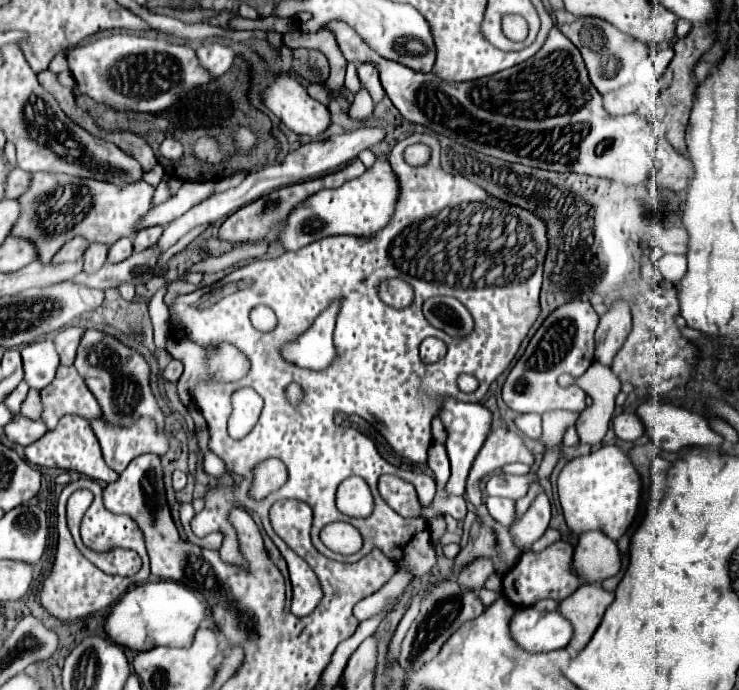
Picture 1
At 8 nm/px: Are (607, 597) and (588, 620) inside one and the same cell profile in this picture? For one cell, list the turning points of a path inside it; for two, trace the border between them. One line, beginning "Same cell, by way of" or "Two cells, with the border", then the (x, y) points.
Same cell, by way of (592, 604)

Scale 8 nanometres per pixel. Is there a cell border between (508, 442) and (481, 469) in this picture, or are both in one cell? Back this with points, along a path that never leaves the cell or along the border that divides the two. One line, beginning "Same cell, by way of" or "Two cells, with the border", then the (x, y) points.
Same cell, by way of (501, 457)

